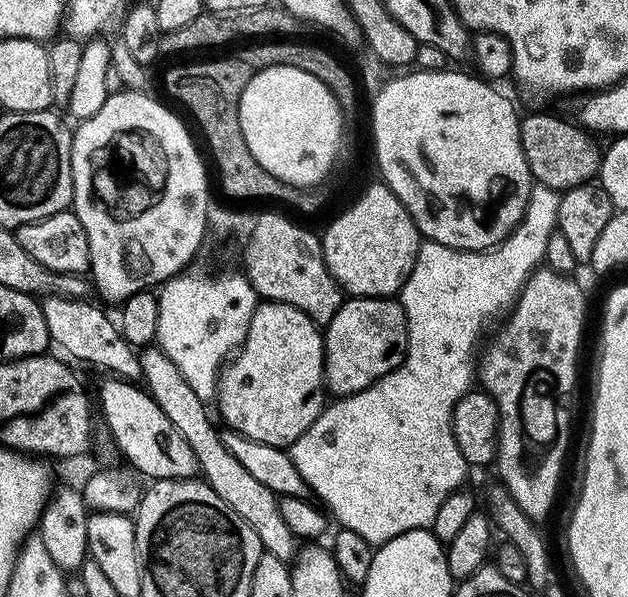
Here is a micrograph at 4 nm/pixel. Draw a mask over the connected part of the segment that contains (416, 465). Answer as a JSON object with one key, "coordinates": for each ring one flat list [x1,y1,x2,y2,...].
{"coordinates":[[539,185,533,186,528,198,528,208,524,210,524,216,520,224,509,233,508,238,503,243,497,243,495,247,486,251,455,251,453,247,447,247,441,243,421,242,414,269,409,273,408,278,404,281,404,286,398,292,398,298,404,307,406,321,408,322,408,352,403,361,400,362,400,367,394,369,388,375,383,375,374,385,370,385,358,393,345,395,332,401,336,403,329,402,325,406,324,412,314,421,311,429,306,433,302,433,302,437,298,437,298,441,294,441,290,448,292,464,296,466,300,476,304,478,305,488,312,490,313,487,316,490,317,496,315,495,315,498,327,508,335,522,336,519,340,522,339,526,343,530,358,533,358,537,362,537,367,543,381,545,390,541,391,538,398,537,399,534,406,533,407,530,431,528,442,503,451,494,465,486,464,478,470,474,470,468,467,461,462,457,462,453,458,449,458,441,452,432,454,405,468,392,477,378,478,347,476,351,476,342,479,341,480,334,484,331,484,323,490,322,495,315,501,314,500,316,503,316,520,298,520,290,524,288,524,282,530,278,533,271,545,262,544,254,546,253,547,241,552,231,556,230,559,200,560,195,555,190]]}

